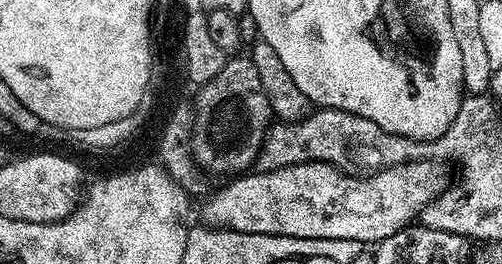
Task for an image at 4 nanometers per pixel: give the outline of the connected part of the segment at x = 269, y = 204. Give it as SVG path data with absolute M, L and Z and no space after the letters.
M413 160L370 174L348 174L334 164L297 163L289 167L249 172L219 189L203 206L202 220L208 227L235 229L243 233L305 238L306 240L359 241L373 246L392 237L397 230L408 227L422 213L423 208L443 189L442 172L431 160Z

